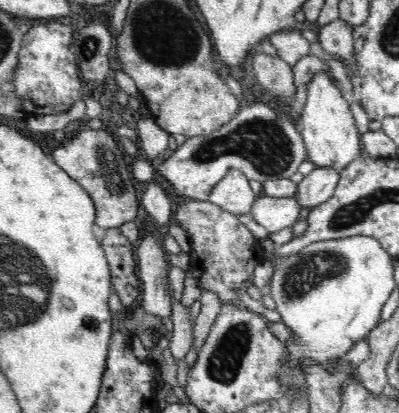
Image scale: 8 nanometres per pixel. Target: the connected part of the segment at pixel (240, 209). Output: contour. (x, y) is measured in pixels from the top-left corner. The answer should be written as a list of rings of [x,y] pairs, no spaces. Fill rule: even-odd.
[[[229,169],[229,173],[217,181],[209,193],[213,204],[237,218],[252,213],[256,197],[249,180],[238,169]]]

